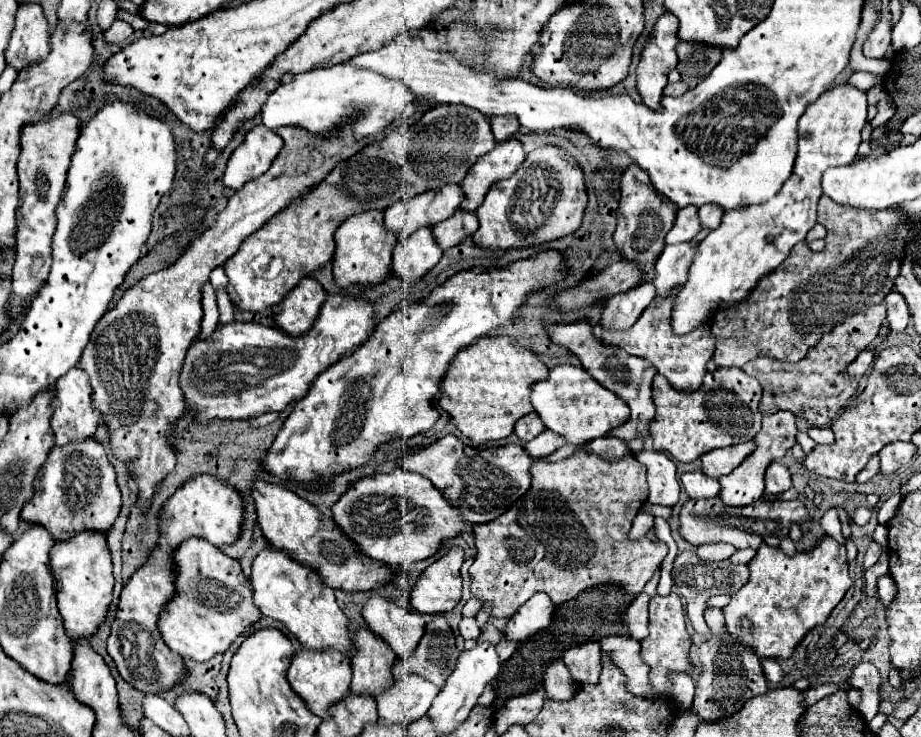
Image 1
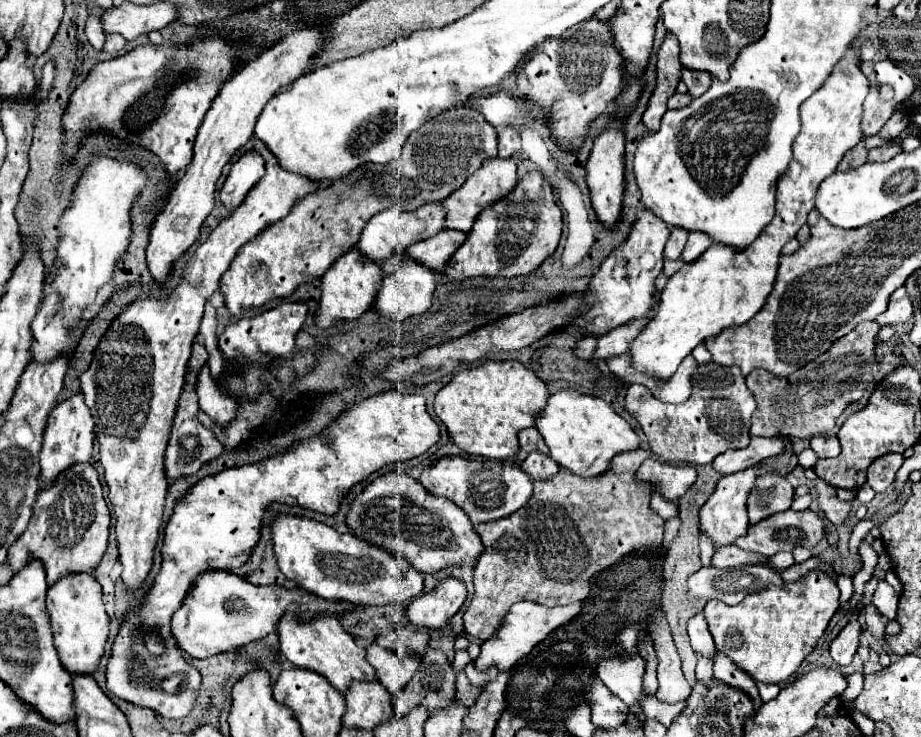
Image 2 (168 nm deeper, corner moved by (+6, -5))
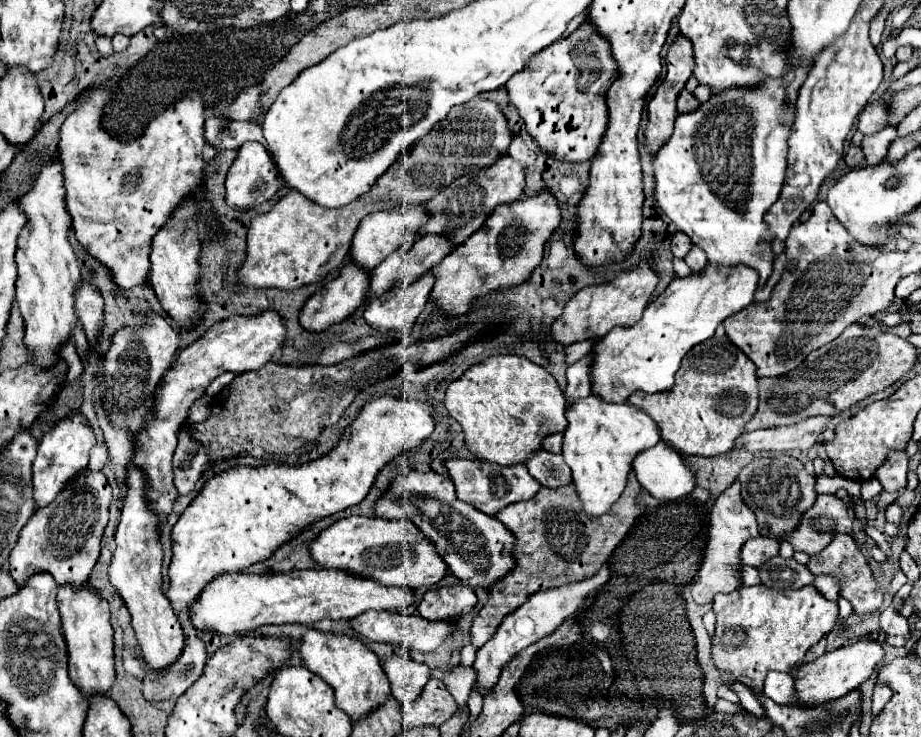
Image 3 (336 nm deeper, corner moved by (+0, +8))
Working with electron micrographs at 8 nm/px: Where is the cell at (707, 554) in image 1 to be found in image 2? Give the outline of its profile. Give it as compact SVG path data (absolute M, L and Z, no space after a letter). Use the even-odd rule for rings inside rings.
M725 546L723 550L715 550L713 566L715 568L733 568L733 566L747 566L747 564L765 564L767 558L757 552L747 552L737 546Z

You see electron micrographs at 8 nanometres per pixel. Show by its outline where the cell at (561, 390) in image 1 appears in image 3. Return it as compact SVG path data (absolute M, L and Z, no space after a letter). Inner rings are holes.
M597 395L573 401L573 405L567 405L565 415L569 425L563 435L563 457L573 471L573 483L585 513L599 517L607 513L623 493L635 455L659 443L657 423L629 403L607 403Z

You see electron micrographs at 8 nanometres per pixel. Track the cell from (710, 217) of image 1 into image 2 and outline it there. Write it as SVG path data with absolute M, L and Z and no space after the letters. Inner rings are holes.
M689 234L689 240L687 240L687 246L681 254L681 260L685 264L691 264L695 262L707 248L711 246L711 238L707 238L705 234Z

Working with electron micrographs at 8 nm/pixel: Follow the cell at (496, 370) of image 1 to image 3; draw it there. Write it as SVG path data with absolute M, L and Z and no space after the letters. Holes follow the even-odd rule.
M491 355L469 367L447 387L445 407L463 427L469 451L477 459L499 465L525 463L541 447L545 435L561 433L567 427L565 395L555 377L519 355Z

